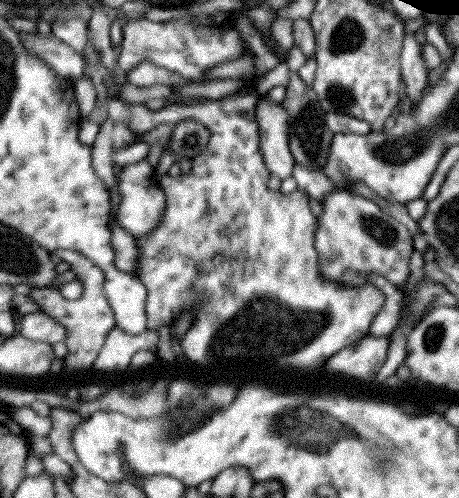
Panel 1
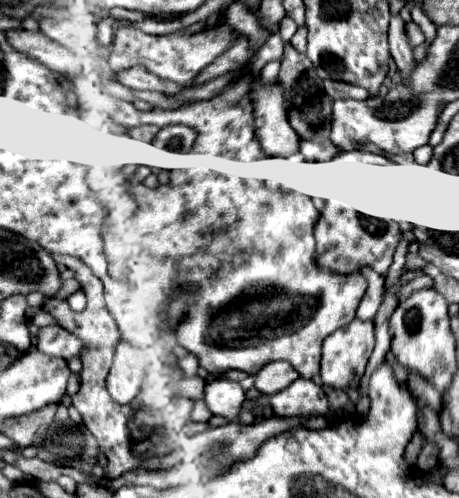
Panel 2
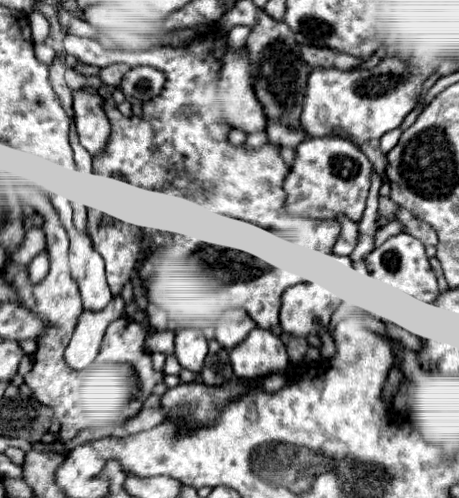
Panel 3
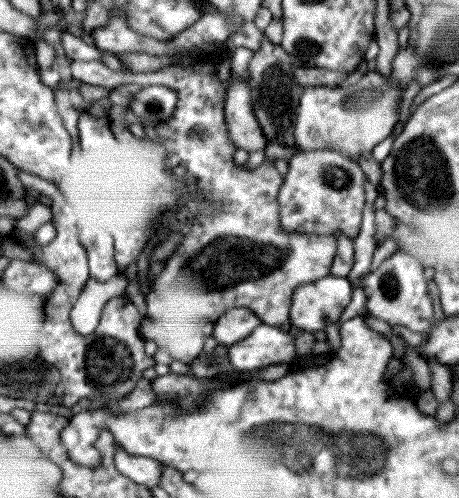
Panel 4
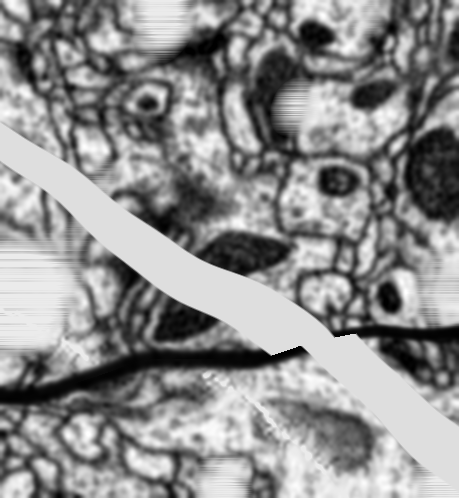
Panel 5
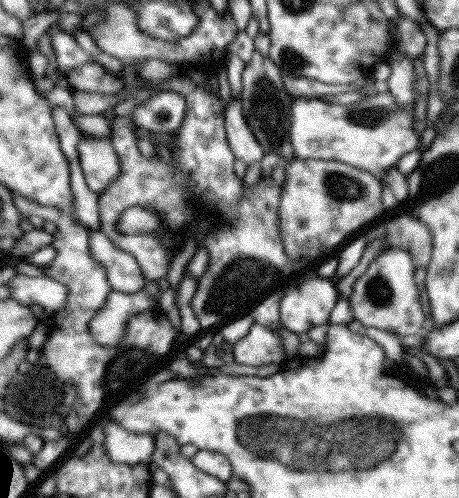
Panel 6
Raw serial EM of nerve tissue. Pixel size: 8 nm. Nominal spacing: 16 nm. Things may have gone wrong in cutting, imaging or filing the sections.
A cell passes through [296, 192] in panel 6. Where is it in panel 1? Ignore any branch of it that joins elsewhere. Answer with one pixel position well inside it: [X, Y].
[359, 236]

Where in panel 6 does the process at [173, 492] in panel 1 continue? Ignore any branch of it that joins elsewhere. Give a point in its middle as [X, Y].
[139, 449]

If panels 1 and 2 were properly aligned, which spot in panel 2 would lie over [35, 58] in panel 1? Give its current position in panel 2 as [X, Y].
[25, 54]

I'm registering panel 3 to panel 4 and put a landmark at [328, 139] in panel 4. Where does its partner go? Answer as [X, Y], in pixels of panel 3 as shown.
[338, 125]

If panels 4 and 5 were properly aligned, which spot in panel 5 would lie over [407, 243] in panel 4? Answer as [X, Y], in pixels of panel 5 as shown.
[410, 254]

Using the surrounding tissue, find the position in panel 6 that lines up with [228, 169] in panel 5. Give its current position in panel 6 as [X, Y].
[232, 178]

